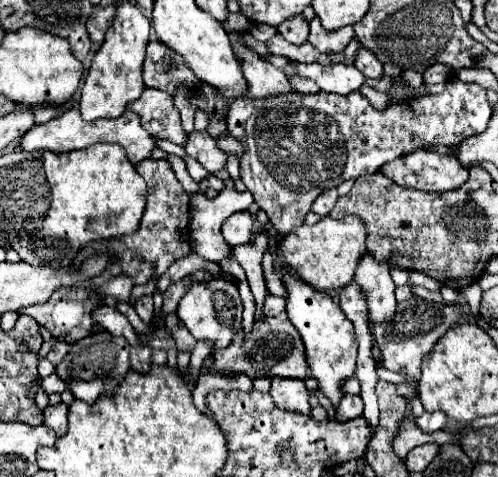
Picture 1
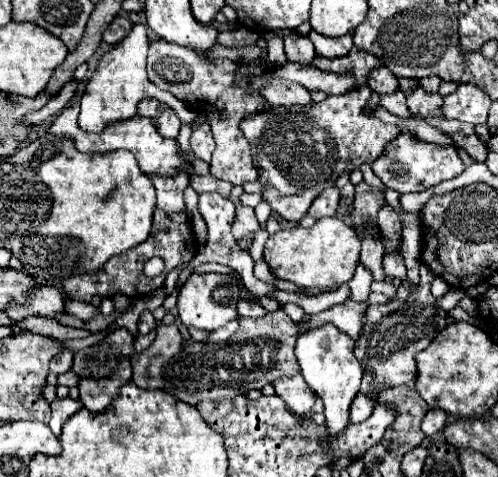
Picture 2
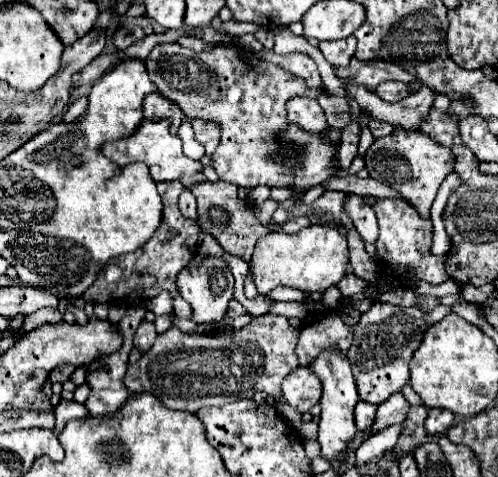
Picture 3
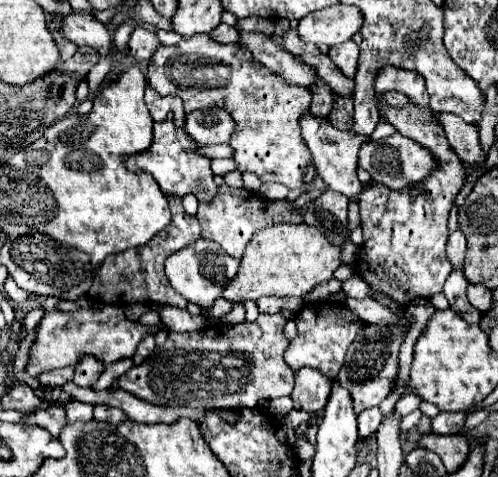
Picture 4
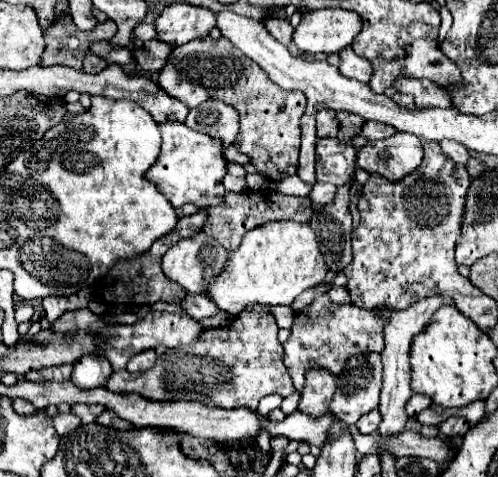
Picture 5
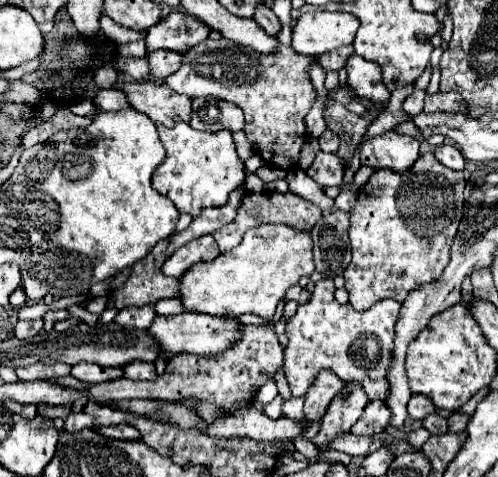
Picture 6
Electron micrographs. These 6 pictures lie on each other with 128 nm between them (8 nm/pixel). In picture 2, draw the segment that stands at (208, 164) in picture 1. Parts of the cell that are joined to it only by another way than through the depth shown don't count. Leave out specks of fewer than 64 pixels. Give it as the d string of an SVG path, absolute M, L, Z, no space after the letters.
M194 124L192 126L192 138L190 138L190 148L196 158L210 162L210 156L214 152L214 138L210 132L208 124Z

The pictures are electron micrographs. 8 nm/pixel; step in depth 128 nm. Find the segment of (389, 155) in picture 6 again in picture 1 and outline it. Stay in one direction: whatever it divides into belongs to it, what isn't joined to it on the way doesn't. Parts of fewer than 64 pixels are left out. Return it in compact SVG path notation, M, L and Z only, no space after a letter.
M410 152L400 160L392 160L392 164L384 164L380 172L392 178L400 186L416 188L422 192L436 192L436 194L460 188L468 180L468 168L460 168L460 164L452 160L452 156L440 156L438 152Z

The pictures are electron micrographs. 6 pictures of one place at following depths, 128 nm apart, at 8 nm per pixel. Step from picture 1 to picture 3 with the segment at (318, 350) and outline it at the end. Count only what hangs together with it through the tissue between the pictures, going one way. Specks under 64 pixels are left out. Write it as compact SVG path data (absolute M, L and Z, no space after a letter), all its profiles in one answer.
M322 350L316 356L316 360L312 360L312 364L308 364L308 368L322 382L322 398L320 398L322 414L320 414L320 422L318 422L318 442L322 446L322 458L332 460L332 458L338 458L338 454L342 450L346 450L346 442L356 434L354 406L358 402L358 388L356 388L356 380L352 374L352 364L350 364L348 356L340 350L338 352Z

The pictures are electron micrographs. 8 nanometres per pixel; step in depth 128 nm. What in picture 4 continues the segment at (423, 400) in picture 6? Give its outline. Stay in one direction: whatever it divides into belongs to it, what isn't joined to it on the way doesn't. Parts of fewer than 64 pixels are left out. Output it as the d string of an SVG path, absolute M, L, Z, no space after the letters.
M414 392L404 394L404 396L396 402L396 414L406 416L406 414L410 414L412 410L416 410L416 408L418 408L418 404L420 404L420 396L416 396Z

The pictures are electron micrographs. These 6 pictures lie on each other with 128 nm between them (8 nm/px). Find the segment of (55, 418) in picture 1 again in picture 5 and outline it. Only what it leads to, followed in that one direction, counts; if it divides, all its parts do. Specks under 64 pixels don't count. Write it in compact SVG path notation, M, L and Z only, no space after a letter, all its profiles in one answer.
M76 404L76 406L72 406L72 414L76 414L80 420L82 420L82 424L90 424L90 422L94 422L96 420L96 416L102 412L104 408L100 408L98 404Z

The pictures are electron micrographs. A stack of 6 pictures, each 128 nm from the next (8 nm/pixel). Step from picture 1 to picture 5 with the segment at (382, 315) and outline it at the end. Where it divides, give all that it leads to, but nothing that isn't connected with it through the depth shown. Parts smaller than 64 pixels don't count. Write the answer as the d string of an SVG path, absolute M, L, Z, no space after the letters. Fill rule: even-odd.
M366 122L360 136L364 136L366 140L380 140L380 138L386 138L390 134L394 134L396 128L388 128L386 124L380 124L380 122ZM320 138L316 142L316 178L318 182L332 182L344 186L354 180L356 148L340 138Z

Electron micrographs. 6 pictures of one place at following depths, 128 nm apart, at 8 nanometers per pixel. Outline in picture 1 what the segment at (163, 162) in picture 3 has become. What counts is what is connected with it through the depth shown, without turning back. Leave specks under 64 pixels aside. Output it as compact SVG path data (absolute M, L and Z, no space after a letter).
M70 108L66 110L60 118L50 120L46 124L34 124L24 136L22 136L22 150L26 152L34 152L34 150L50 150L54 154L64 154L64 152L72 152L72 150L80 150L80 148L88 148L96 142L114 142L120 144L126 154L128 160L132 164L138 164L140 160L150 158L150 152L154 148L154 140L150 138L150 134L142 128L140 118L134 112L124 112L118 118L110 118L110 120L94 120L94 122L86 122L80 116L78 108Z

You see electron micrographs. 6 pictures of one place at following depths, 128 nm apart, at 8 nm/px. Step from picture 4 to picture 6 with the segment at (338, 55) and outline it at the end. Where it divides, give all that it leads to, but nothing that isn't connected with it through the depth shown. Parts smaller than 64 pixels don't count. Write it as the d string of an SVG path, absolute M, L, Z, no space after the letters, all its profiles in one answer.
M352 54L346 62L348 84L362 96L374 102L388 102L390 92L382 84L380 66L376 62L368 62L358 54Z

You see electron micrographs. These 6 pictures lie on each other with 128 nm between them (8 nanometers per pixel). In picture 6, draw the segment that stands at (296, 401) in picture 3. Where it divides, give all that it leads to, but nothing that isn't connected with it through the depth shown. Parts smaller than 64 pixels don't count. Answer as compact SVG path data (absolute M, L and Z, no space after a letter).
M320 372L304 396L304 416L312 422L322 420L330 400L340 392L344 382L334 372Z

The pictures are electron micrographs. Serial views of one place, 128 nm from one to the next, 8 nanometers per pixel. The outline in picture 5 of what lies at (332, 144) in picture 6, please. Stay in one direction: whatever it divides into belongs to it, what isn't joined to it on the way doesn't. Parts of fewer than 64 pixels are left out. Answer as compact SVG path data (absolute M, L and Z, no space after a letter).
M318 110L316 114L316 128L318 128L318 138L322 136L336 136L338 134L338 122L336 122L336 112L334 110Z

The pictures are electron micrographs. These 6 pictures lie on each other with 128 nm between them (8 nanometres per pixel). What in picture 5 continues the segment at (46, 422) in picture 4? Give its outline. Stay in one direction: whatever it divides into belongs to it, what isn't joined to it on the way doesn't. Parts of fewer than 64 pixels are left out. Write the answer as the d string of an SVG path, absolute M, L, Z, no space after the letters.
M58 412L58 414L52 418L52 424L54 424L56 432L58 432L60 436L64 436L64 434L68 434L70 430L74 430L74 428L80 424L80 418L74 416L74 414L60 414L60 412Z

